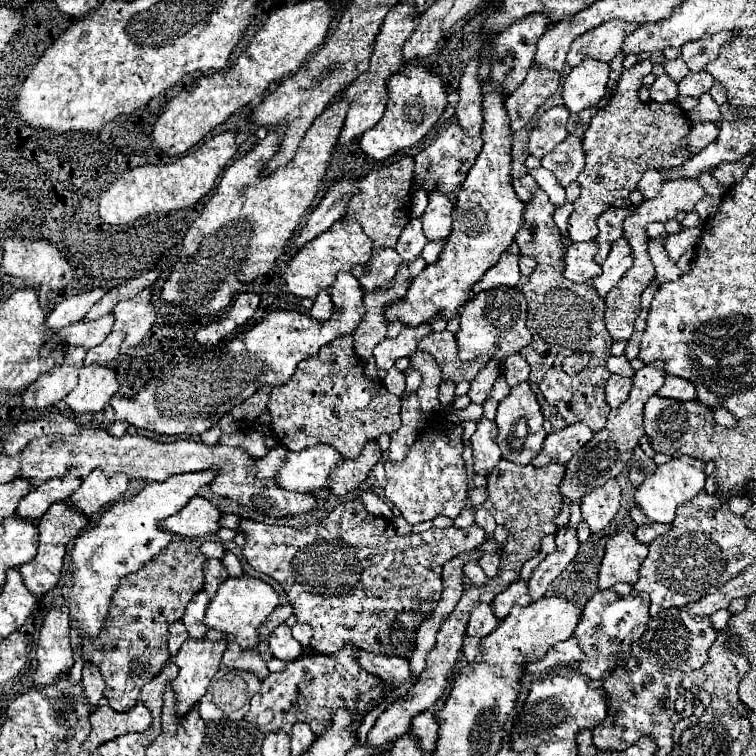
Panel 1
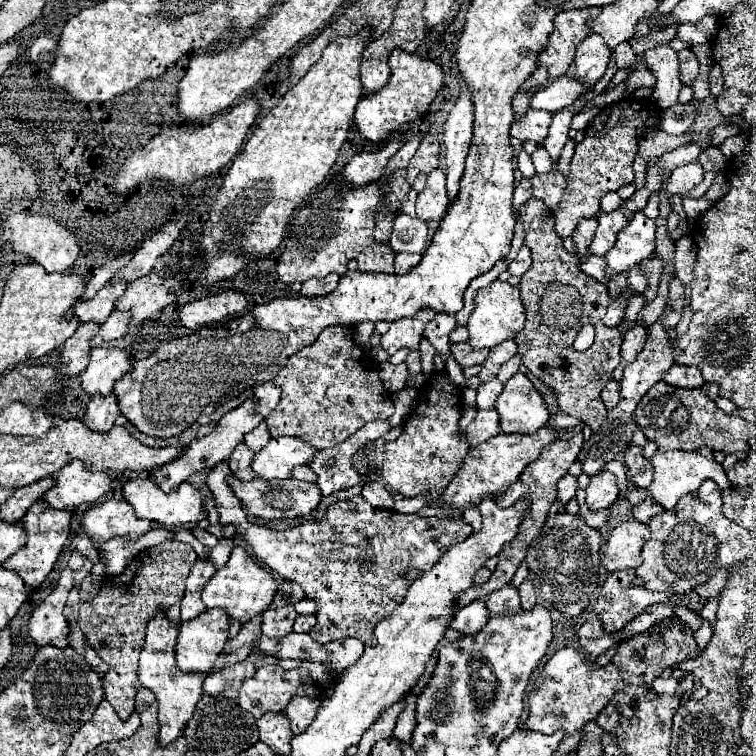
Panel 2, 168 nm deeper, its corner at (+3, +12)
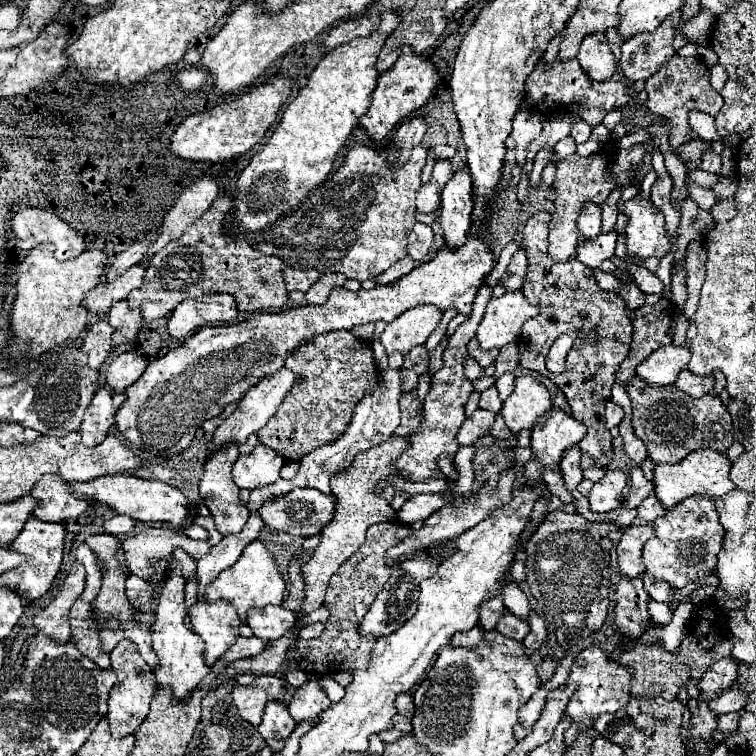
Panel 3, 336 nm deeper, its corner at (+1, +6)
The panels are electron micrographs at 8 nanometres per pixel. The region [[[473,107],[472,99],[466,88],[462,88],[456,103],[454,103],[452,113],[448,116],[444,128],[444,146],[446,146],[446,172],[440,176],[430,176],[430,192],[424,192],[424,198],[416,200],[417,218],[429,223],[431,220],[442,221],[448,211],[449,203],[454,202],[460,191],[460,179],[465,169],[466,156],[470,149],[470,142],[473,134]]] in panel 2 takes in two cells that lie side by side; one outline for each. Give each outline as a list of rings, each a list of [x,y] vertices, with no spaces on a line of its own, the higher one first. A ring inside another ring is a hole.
[[[462,88],[452,113],[448,116],[444,128],[444,146],[446,146],[446,193],[449,203],[454,202],[460,191],[460,179],[465,169],[466,156],[470,149],[473,134],[472,99],[466,88]]]
[[[430,176],[430,192],[424,192],[424,198],[416,200],[417,218],[429,223],[431,220],[442,221],[448,211],[448,195],[446,193],[446,176]]]

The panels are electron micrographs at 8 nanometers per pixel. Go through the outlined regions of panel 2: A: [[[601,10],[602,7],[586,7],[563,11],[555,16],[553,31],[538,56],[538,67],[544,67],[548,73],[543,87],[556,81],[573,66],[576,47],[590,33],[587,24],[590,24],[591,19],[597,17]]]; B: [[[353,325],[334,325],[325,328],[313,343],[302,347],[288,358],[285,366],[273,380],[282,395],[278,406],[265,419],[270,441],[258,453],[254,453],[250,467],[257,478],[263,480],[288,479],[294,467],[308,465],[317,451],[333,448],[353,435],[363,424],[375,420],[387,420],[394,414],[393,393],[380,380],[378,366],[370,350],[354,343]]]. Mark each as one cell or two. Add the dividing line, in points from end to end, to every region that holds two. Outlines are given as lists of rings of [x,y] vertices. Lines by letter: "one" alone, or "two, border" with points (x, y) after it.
A: one
B: two, border (271, 438), (281, 435), (292, 435), (305, 440), (317, 450)

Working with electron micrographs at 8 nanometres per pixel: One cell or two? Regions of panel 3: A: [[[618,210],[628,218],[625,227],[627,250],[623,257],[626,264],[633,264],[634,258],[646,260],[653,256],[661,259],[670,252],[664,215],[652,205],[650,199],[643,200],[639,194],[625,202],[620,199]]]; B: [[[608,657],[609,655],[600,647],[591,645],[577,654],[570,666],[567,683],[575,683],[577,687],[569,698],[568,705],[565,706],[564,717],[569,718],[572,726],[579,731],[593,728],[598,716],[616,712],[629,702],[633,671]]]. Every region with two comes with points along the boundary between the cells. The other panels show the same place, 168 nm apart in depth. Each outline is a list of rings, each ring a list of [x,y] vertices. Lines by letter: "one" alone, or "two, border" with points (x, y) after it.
A: one
B: one

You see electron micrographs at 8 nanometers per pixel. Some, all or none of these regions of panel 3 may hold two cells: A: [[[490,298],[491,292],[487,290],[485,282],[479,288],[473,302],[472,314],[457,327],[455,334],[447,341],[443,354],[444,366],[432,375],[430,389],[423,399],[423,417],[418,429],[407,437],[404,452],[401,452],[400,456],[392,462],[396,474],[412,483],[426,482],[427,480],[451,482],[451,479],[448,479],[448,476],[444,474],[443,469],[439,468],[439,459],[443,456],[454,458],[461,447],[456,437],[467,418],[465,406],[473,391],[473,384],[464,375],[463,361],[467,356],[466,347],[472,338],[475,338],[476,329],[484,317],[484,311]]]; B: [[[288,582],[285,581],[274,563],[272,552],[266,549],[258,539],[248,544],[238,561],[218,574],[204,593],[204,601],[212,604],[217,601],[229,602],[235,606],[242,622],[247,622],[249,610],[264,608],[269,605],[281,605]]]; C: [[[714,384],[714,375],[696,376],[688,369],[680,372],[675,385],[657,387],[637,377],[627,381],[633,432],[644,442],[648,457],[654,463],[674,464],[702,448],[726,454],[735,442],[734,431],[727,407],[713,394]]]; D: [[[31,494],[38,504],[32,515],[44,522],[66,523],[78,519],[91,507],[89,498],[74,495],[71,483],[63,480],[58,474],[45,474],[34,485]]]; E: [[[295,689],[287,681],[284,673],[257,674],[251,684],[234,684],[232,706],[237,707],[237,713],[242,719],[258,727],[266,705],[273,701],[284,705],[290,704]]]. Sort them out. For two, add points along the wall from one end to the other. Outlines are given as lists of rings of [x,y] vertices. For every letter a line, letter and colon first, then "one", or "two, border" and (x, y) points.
A: one
B: one
C: two, border (675, 385), (692, 397), (712, 393)
D: one
E: one

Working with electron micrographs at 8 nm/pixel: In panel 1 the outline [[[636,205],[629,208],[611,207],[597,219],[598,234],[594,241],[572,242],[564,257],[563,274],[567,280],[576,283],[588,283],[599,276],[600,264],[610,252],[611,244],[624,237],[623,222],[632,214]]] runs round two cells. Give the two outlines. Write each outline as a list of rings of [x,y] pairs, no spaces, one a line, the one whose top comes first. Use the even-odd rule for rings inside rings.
[[[636,205],[629,208],[611,207],[597,219],[598,234],[594,241],[597,244],[597,252],[594,259],[597,264],[602,264],[610,252],[611,244],[615,240],[624,237],[623,222],[625,218],[632,214]]]
[[[595,241],[572,242],[568,247],[565,252],[563,271],[567,280],[576,283],[588,283],[601,274],[600,264],[597,264],[594,259],[597,252]]]

